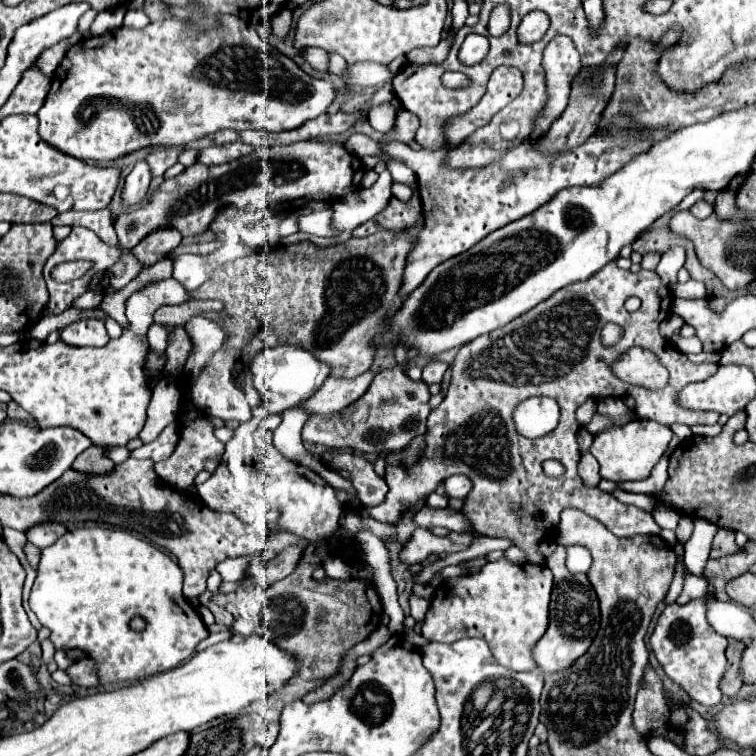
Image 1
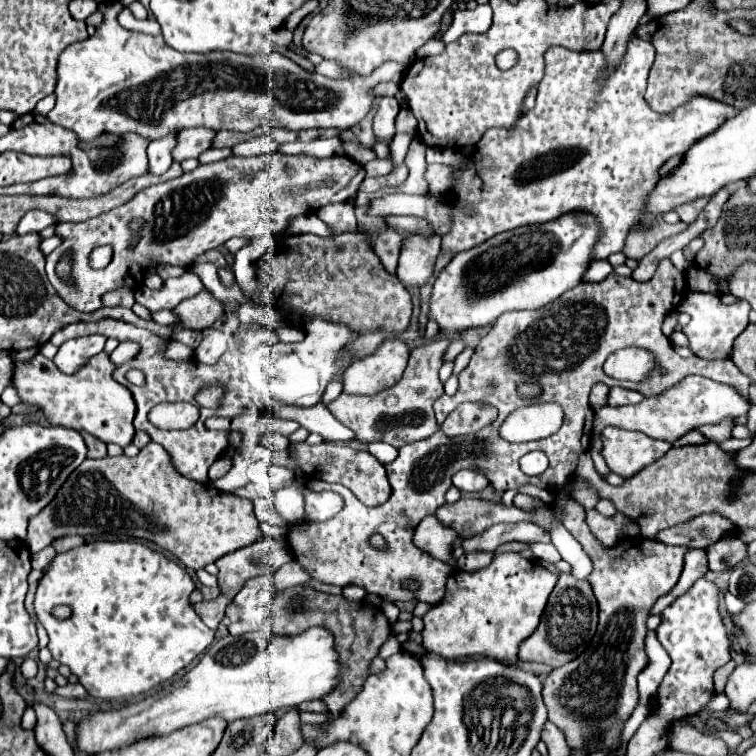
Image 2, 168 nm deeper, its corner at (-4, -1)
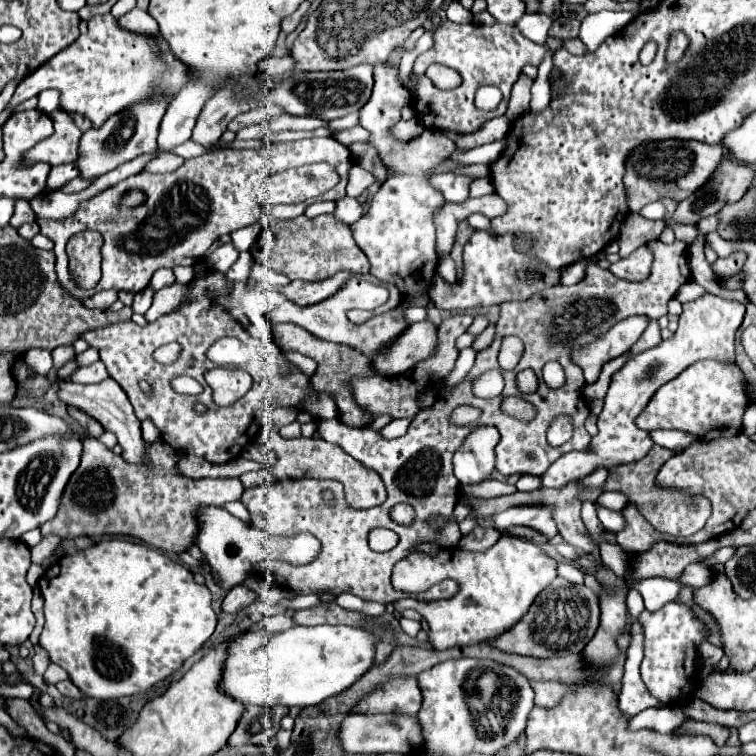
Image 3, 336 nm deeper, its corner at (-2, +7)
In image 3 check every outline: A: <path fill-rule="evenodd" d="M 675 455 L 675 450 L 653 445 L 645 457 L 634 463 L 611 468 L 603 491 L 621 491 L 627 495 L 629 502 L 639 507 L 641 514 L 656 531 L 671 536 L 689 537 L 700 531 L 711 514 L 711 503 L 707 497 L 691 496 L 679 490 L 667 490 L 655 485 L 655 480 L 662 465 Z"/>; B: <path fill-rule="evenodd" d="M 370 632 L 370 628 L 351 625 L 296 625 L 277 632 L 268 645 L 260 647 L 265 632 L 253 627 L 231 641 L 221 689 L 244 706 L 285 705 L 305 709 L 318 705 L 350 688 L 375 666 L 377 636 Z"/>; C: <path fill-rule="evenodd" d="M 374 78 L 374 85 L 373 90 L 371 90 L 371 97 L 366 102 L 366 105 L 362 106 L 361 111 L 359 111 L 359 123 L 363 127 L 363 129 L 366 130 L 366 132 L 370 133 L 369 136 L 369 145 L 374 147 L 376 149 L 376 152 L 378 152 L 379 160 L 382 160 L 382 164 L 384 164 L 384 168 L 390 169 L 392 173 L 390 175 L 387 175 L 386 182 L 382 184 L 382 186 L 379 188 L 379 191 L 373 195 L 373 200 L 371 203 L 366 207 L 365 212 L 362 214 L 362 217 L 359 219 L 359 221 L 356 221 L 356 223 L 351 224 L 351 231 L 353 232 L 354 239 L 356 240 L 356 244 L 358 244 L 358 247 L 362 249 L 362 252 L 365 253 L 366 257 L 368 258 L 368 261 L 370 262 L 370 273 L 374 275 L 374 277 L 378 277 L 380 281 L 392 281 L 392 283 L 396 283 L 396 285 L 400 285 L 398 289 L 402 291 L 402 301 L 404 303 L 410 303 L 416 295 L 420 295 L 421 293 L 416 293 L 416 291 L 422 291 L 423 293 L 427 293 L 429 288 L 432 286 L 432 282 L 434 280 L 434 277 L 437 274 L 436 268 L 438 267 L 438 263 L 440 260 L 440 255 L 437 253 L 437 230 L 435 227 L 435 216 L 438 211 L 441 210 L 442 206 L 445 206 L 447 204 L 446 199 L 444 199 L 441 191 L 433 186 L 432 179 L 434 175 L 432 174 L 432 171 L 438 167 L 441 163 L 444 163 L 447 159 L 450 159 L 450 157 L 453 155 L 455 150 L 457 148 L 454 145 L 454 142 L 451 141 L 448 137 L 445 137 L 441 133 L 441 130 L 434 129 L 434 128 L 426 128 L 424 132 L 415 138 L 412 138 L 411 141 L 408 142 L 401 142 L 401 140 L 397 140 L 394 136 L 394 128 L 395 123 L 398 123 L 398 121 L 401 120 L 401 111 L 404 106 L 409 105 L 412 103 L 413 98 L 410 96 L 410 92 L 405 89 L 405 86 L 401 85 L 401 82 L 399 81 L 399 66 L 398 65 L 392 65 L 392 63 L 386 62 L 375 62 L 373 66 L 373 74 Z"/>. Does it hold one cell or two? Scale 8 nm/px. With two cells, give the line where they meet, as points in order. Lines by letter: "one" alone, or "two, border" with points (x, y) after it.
A: one
B: one
C: one

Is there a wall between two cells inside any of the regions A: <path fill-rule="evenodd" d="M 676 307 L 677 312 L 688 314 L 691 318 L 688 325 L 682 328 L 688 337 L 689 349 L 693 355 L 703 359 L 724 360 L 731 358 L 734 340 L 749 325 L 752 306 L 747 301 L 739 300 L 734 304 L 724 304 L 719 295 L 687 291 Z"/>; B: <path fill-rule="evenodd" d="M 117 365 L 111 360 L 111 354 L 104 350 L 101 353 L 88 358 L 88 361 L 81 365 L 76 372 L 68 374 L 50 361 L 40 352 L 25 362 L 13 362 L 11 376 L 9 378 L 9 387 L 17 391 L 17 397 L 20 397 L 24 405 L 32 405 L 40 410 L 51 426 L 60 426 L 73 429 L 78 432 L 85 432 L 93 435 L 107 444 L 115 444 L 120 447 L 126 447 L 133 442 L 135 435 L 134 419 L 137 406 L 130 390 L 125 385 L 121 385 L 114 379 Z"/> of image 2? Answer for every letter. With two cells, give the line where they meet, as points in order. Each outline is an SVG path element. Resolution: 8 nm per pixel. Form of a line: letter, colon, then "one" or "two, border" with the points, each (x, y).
A: one
B: one

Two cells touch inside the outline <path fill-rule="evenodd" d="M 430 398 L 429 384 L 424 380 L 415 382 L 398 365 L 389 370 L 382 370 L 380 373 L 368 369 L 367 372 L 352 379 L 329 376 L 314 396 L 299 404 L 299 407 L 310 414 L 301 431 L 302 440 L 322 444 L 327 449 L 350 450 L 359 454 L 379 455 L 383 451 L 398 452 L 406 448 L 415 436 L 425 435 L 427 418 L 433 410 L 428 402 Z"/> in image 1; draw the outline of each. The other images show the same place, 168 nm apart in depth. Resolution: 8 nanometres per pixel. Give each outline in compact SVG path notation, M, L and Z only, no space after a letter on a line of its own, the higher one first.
M395 365L382 370L366 393L335 415L310 415L301 431L303 441L316 442L336 451L350 450L359 454L398 452L415 436L425 435L430 411L429 384L409 378L404 369Z
M368 369L356 378L329 376L314 396L299 404L310 415L335 415L359 400L372 384L377 373Z

